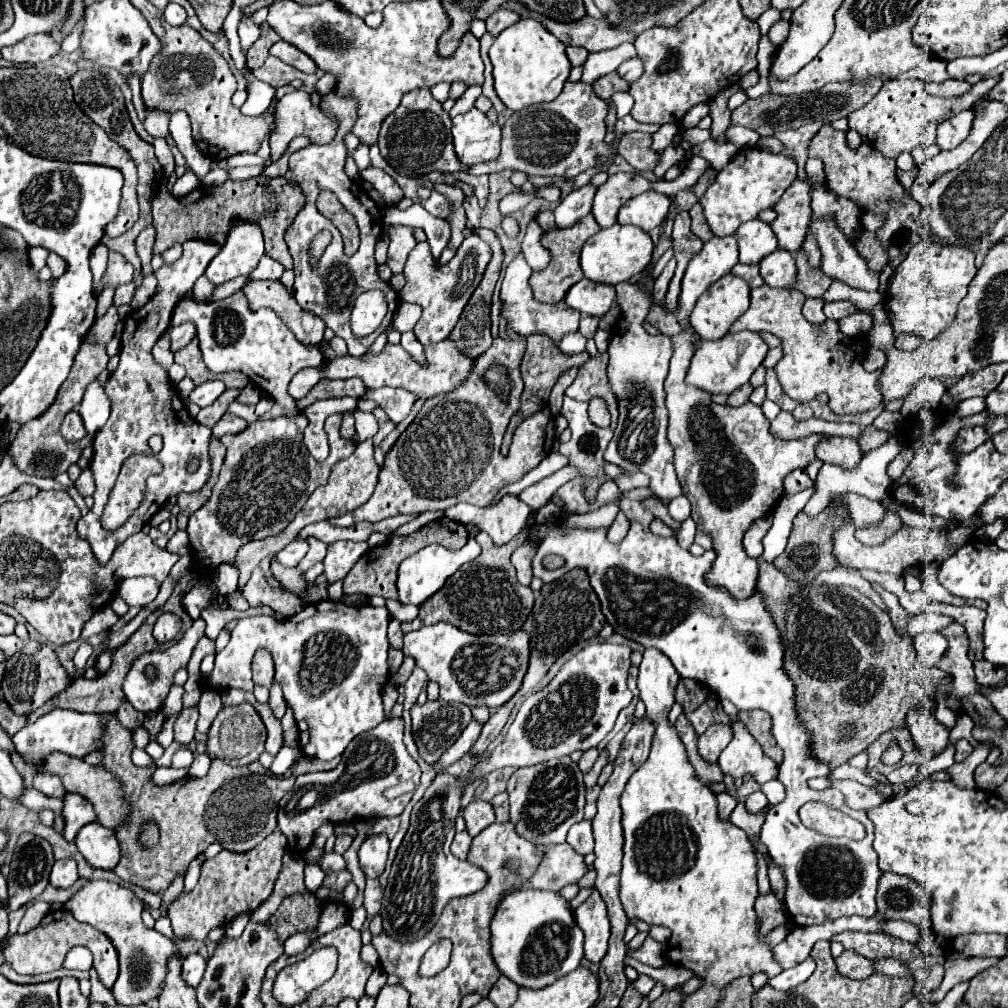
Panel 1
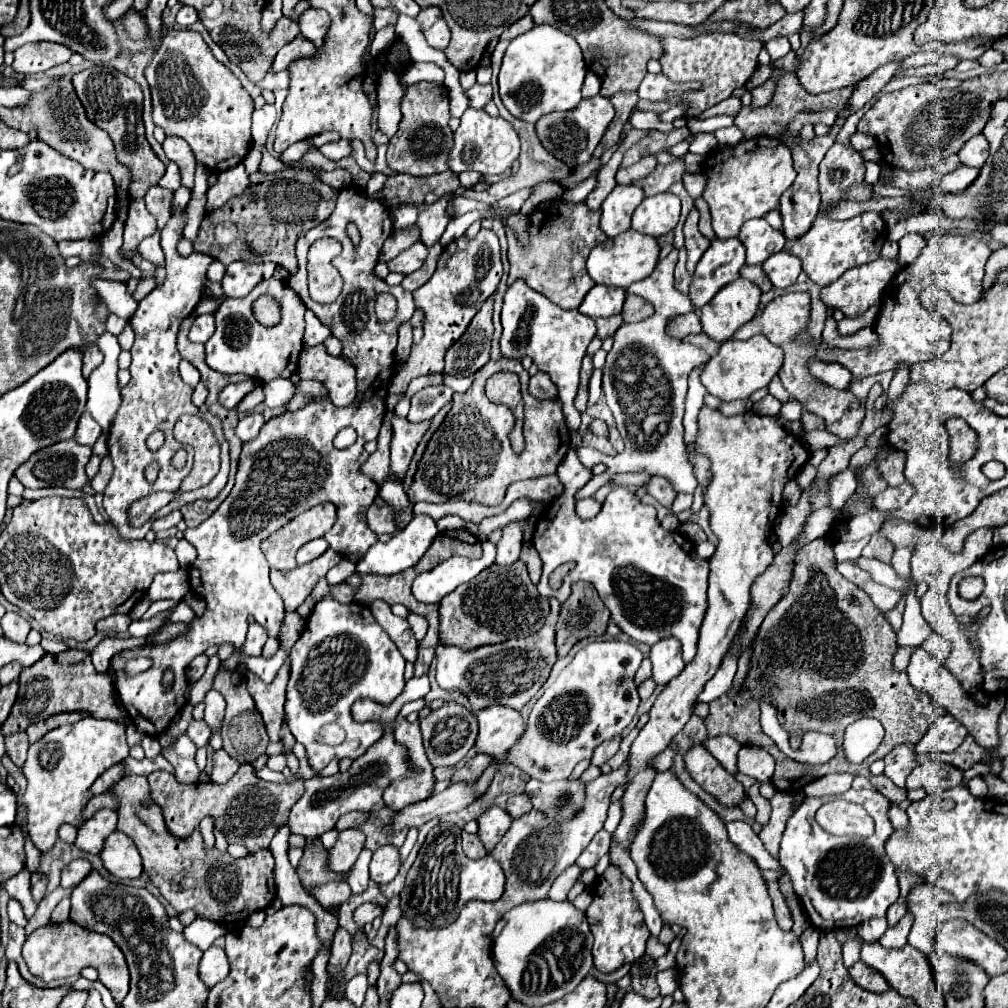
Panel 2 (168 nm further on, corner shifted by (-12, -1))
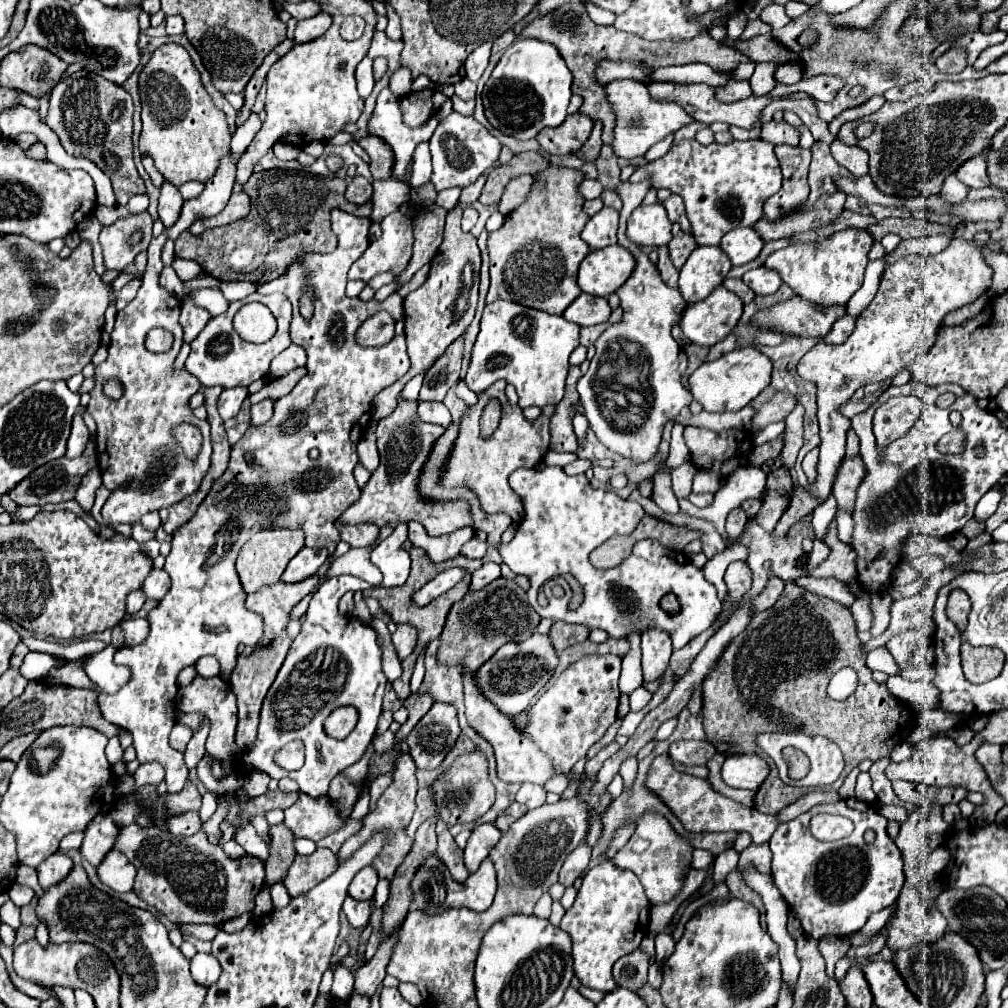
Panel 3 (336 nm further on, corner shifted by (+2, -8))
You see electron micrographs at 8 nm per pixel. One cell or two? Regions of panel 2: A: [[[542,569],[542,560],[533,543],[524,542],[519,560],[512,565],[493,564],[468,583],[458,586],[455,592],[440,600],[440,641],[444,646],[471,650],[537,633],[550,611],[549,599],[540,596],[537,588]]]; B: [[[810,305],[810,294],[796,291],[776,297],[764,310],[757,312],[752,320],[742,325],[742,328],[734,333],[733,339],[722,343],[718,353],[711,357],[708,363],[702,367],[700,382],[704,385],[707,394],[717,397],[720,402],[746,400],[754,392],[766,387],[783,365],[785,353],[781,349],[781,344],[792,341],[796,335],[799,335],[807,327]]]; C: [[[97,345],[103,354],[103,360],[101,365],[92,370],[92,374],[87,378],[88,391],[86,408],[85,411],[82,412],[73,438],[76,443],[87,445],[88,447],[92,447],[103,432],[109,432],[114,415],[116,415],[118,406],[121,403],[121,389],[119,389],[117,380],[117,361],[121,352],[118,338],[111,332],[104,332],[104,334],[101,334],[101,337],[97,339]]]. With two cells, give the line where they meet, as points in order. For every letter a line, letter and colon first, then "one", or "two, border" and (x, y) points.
A: two, border (519, 560), (526, 567), (529, 578), (536, 584)
B: two, border (733, 338), (743, 340), (754, 334), (763, 334), (780, 346)
C: two, border (85, 410), (99, 425), (102, 432)

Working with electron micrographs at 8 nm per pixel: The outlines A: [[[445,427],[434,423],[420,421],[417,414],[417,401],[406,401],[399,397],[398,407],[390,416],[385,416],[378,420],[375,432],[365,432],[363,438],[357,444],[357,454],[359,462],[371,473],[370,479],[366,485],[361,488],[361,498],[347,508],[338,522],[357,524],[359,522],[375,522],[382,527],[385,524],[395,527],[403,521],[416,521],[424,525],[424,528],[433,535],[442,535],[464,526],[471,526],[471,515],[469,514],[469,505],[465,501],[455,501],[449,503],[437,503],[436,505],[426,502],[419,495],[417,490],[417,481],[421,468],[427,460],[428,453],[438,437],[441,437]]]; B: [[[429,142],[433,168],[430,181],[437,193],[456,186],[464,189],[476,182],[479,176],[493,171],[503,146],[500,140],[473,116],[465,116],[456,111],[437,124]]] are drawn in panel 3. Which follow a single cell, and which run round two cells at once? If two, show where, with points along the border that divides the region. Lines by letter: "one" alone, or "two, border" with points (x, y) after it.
A: two, border (375, 432), (378, 464), (373, 473)
B: one

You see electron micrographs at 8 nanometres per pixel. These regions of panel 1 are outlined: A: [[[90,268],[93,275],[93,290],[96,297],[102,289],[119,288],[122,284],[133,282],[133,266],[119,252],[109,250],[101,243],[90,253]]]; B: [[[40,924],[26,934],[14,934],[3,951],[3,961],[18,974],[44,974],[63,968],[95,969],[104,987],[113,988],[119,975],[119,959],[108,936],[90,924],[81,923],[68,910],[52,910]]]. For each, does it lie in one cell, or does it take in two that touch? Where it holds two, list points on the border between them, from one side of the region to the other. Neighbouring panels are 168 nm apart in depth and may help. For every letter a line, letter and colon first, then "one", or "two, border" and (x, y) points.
A: two, border (109, 250), (106, 258), (106, 267), (100, 278), (100, 285), (103, 288)
B: two, border (63, 965), (62, 962), (65, 954), (74, 945), (83, 945), (92, 955), (93, 967)

